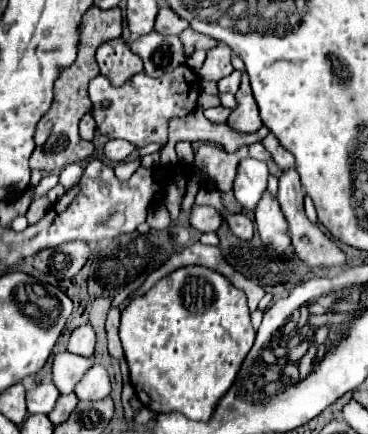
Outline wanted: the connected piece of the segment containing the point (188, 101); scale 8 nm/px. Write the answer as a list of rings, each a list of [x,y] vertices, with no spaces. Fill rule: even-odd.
[[[181,64],[173,72],[151,78],[147,74],[135,74],[125,86],[111,86],[105,76],[97,76],[89,82],[89,96],[95,104],[91,114],[95,116],[97,128],[101,134],[109,138],[125,138],[133,142],[137,148],[143,148],[151,142],[167,142],[167,122],[173,116],[187,116],[197,106],[199,90],[199,76],[187,66]],[[101,100],[111,100],[109,108],[101,106]]]

